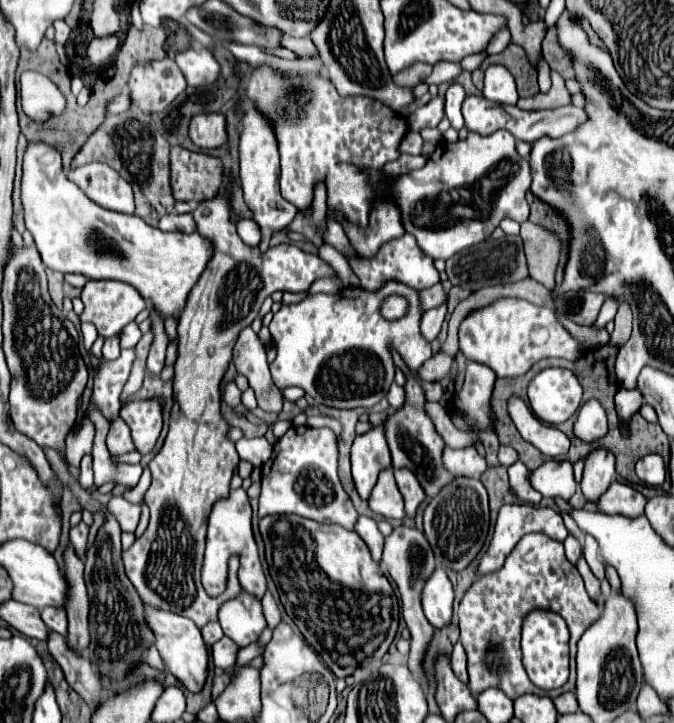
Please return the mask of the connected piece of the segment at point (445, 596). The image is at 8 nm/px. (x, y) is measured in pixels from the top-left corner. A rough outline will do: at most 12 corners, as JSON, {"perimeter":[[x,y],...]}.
{"perimeter":[[435,569],[421,591],[421,605],[433,627],[453,615],[453,587]]}

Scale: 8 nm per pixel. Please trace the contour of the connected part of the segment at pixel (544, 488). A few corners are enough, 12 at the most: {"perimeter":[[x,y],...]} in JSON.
{"perimeter":[[549,459],[531,473],[543,497],[567,501],[577,489],[573,463]]}

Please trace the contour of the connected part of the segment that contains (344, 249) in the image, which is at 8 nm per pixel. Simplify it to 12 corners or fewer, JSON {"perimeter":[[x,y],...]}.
{"perimeter":[[327,217],[325,243],[333,245],[345,257],[357,255],[349,245],[343,227]]}

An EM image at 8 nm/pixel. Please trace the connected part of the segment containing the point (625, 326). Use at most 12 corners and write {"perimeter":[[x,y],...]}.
{"perimeter":[[619,305],[609,343],[623,347],[631,337],[631,309]]}

